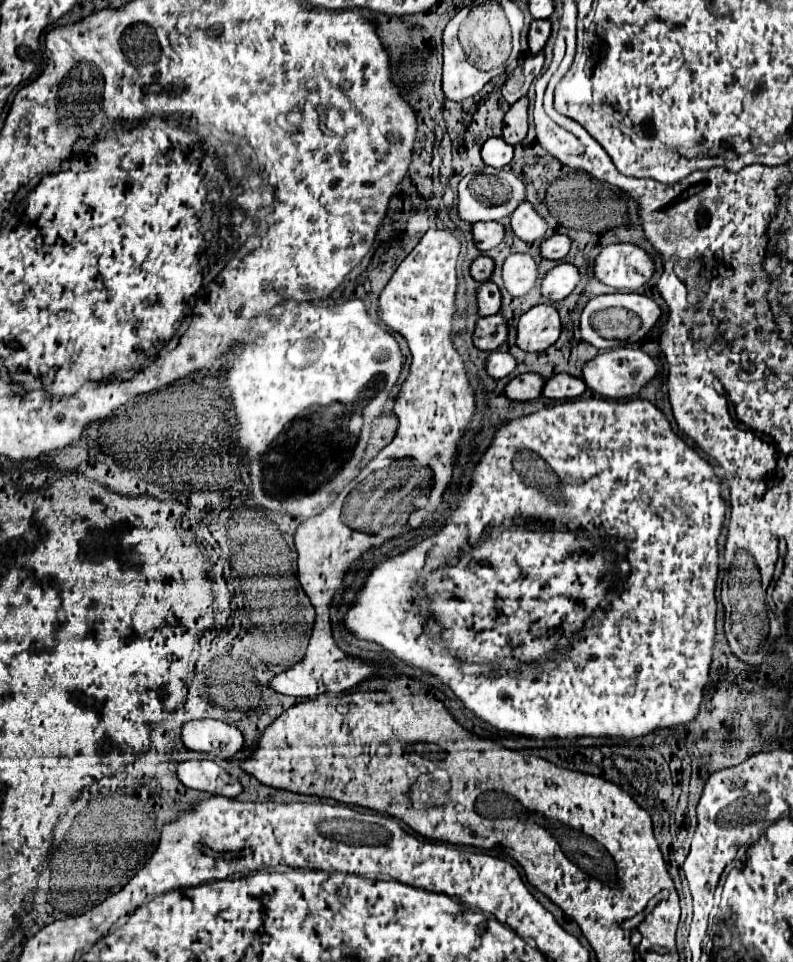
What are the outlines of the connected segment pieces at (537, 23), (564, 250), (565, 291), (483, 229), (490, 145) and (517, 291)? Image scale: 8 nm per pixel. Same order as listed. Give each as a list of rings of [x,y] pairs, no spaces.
[[[533,20],[531,22],[531,28],[529,28],[531,54],[537,54],[543,50],[549,34],[551,34],[551,22],[549,20]]]
[[[555,234],[555,236],[547,238],[547,240],[543,240],[543,244],[541,244],[541,254],[543,254],[545,258],[549,258],[549,260],[563,260],[563,258],[569,254],[571,244],[573,244],[573,242],[571,242],[569,236],[559,236],[559,234]]]
[[[561,262],[553,270],[549,270],[547,276],[543,278],[543,282],[541,282],[541,294],[547,296],[553,302],[563,300],[563,298],[567,298],[575,290],[579,280],[581,280],[579,268],[569,264],[569,262]]]
[[[475,222],[473,224],[473,238],[475,238],[477,248],[487,252],[503,242],[505,226],[501,222]]]
[[[489,138],[481,148],[483,162],[493,168],[503,168],[513,160],[513,146],[503,138]]]
[[[511,254],[503,264],[503,282],[513,296],[525,296],[537,282],[537,262],[531,254]]]

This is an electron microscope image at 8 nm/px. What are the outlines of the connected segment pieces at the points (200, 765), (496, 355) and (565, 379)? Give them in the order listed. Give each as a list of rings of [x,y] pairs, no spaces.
[[[211,758],[185,760],[177,768],[177,778],[193,790],[203,790],[209,794],[219,794],[227,798],[237,798],[243,792],[239,780],[231,778],[227,770],[215,764]]]
[[[491,352],[487,358],[487,372],[493,378],[507,378],[517,368],[517,360],[509,352]]]
[[[557,374],[545,382],[543,396],[551,398],[551,400],[571,400],[571,398],[579,398],[585,390],[587,390],[587,386],[581,378]]]

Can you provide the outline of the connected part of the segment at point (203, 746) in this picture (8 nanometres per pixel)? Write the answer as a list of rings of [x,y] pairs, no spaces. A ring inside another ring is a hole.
[[[219,720],[189,722],[181,738],[185,748],[217,758],[233,758],[243,748],[241,732]]]

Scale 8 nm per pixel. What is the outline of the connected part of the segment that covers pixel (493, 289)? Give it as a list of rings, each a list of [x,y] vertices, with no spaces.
[[[483,282],[477,292],[477,302],[481,316],[493,316],[501,310],[501,290],[493,282]]]

